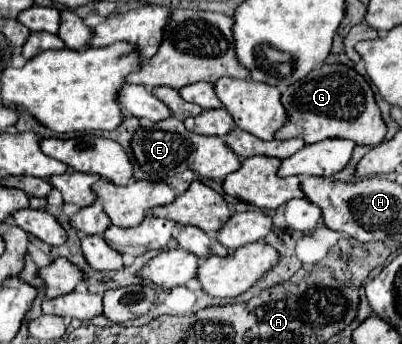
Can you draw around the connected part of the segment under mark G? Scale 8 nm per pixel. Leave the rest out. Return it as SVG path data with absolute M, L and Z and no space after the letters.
M346 65L314 67L306 79L290 85L282 93L280 101L286 107L288 123L278 129L274 139L300 137L306 143L318 143L322 139L350 139L356 145L374 147L382 143L386 135L386 125L380 117L370 83Z

